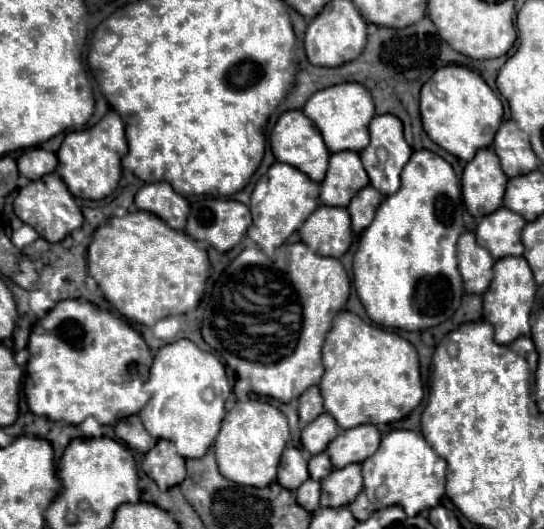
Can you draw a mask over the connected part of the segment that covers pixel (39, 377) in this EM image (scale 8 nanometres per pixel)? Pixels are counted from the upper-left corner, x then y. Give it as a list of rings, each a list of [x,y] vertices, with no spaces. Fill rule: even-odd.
[[[59,301],[37,321],[27,349],[25,397],[35,415],[71,425],[79,425],[85,417],[95,417],[101,425],[111,425],[139,413],[151,399],[143,391],[153,361],[151,349],[129,323],[89,301]]]

